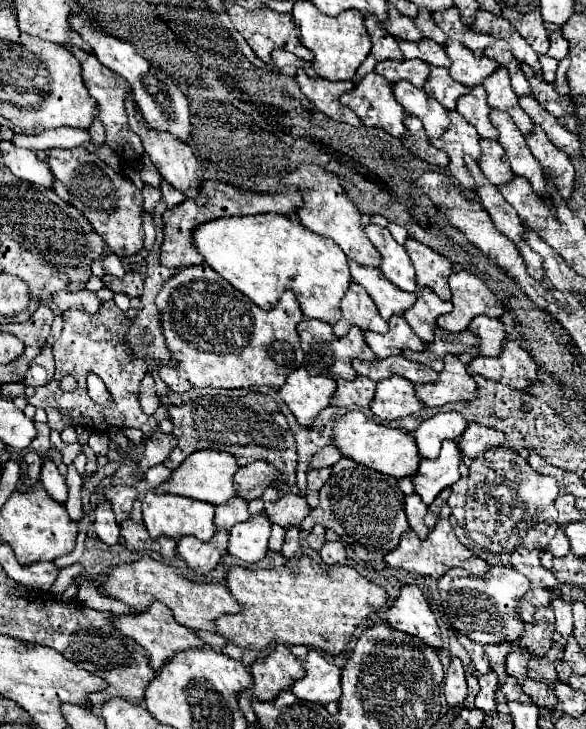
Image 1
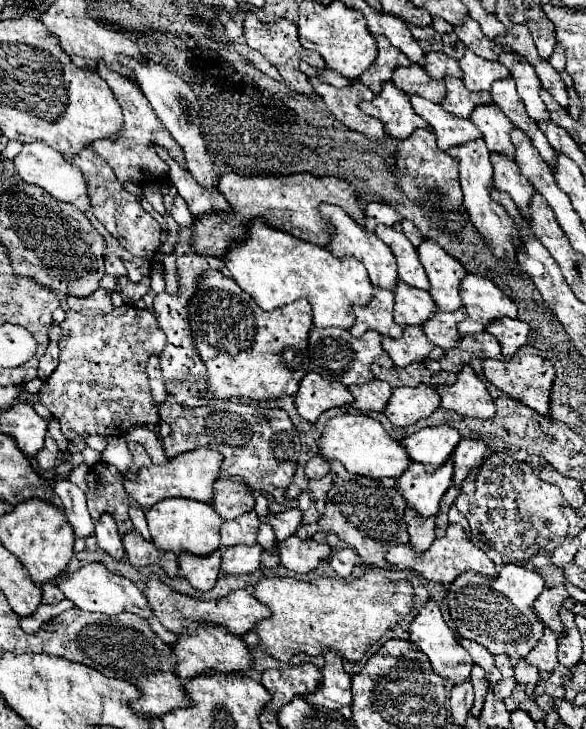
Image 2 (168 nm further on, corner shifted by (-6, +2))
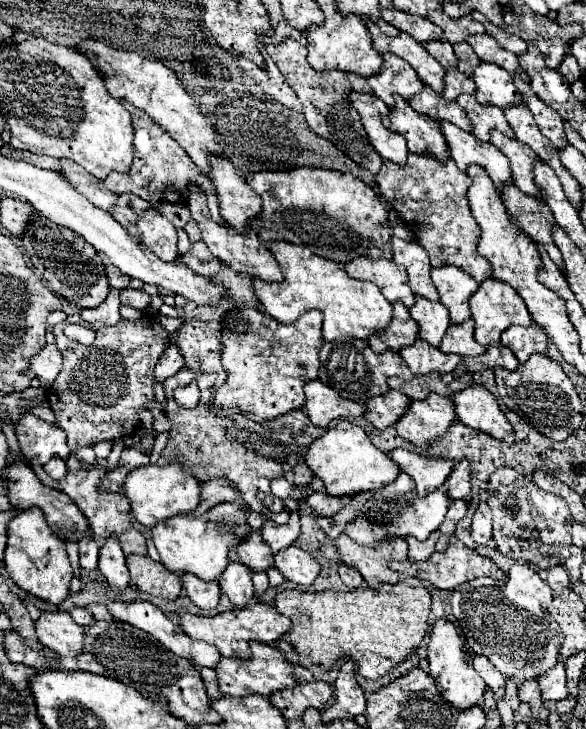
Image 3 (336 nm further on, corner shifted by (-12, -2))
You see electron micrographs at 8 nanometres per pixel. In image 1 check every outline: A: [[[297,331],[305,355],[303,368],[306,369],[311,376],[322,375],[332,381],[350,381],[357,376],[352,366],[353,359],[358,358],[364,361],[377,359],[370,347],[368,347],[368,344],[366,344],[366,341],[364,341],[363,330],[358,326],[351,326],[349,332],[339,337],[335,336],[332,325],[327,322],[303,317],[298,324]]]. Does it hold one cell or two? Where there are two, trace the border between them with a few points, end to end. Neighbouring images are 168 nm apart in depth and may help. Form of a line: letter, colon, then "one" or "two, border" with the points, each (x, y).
A: one

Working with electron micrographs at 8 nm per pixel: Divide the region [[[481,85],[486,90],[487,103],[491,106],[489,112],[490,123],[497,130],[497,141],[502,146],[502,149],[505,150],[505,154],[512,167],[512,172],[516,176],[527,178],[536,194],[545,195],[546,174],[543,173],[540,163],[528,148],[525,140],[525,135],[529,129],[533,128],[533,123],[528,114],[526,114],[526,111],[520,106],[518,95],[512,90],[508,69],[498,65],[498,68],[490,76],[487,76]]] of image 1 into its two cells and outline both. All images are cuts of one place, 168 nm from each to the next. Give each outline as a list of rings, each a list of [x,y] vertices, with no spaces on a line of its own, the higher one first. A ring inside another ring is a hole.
[[[499,66],[487,76],[484,83],[487,93],[487,103],[491,108],[497,108],[507,113],[512,121],[526,135],[529,129],[533,128],[533,123],[526,111],[519,104],[519,97],[512,90],[511,81],[509,81],[508,69],[504,66]]]
[[[491,108],[489,119],[497,130],[497,141],[505,150],[514,175],[527,178],[536,194],[545,195],[546,174],[543,173],[540,163],[528,148],[525,135],[522,135],[512,118],[502,110]]]

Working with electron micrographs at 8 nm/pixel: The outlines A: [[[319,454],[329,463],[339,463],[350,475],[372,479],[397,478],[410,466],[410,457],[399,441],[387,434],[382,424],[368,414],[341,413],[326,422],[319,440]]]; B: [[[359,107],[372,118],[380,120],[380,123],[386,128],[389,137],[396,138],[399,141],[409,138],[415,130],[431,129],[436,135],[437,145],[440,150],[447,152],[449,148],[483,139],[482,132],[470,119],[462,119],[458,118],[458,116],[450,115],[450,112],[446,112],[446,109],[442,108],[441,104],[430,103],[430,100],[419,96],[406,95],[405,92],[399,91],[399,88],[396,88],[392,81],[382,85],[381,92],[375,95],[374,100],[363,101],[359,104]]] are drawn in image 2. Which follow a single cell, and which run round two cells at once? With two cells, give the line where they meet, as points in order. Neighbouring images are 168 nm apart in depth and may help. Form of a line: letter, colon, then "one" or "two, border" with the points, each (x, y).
A: one
B: two, border (410, 96), (409, 102), (411, 107), (431, 128)

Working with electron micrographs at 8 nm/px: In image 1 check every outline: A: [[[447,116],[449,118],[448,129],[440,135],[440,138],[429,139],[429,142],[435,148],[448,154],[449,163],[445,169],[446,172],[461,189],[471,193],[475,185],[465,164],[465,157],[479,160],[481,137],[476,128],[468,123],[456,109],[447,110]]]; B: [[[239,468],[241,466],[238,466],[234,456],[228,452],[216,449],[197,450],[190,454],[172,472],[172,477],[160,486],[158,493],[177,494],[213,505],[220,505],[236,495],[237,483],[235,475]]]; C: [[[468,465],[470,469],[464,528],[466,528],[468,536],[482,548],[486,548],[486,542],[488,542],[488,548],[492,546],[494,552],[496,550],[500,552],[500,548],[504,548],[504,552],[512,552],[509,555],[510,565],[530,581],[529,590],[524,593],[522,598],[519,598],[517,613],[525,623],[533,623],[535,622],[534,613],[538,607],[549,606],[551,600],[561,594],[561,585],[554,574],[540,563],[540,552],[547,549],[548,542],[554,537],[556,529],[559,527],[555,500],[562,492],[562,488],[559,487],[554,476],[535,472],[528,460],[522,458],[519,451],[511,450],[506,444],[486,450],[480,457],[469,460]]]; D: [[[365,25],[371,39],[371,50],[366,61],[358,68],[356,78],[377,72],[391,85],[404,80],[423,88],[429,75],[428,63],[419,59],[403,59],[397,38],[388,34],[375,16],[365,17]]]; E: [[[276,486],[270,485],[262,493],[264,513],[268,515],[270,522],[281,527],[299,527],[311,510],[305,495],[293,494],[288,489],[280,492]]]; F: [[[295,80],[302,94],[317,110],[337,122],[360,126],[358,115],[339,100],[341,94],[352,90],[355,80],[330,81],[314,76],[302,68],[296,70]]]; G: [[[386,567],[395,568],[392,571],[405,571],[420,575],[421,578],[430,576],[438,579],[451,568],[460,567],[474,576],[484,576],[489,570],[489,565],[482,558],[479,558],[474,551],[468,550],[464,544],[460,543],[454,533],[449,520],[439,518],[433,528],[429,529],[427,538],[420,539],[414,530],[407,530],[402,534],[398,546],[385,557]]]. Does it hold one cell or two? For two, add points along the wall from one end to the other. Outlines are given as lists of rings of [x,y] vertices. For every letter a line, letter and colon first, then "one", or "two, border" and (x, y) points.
A: one
B: one
C: two, border (511, 551), (519, 543), (540, 551)
D: two, border (403, 59), (382, 59), (373, 68), (373, 71)
E: one
F: one
G: one

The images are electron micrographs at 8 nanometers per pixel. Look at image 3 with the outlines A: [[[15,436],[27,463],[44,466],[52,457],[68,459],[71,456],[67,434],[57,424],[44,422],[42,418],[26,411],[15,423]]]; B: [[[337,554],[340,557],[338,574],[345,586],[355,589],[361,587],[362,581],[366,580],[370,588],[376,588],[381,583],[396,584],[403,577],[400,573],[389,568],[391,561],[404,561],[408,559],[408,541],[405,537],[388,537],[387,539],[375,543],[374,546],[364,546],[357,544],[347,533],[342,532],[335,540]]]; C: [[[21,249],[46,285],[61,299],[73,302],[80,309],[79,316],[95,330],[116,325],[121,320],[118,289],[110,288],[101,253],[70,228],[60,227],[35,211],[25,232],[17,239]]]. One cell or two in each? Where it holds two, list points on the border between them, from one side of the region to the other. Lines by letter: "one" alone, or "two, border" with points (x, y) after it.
A: one
B: two, border (340, 562), (353, 567), (363, 579)
C: two, border (110, 288), (107, 295), (98, 305), (82, 309)

